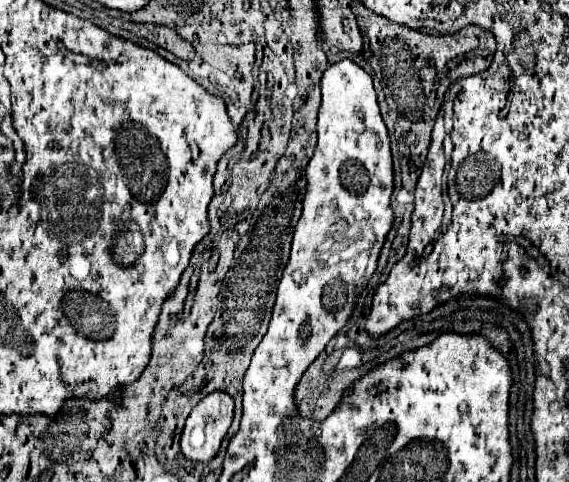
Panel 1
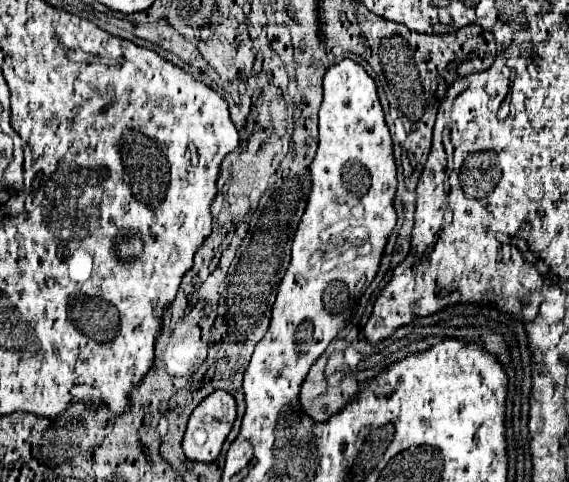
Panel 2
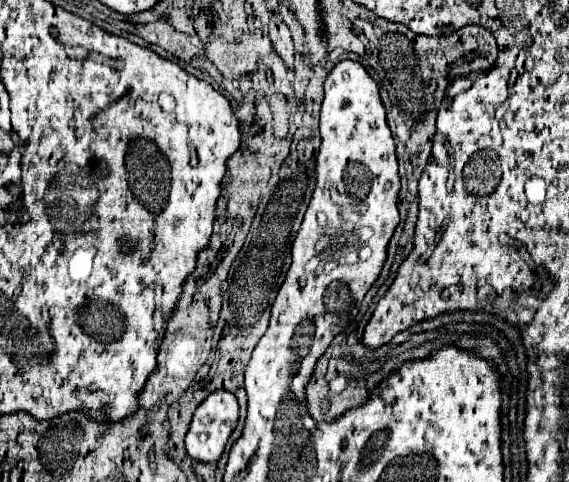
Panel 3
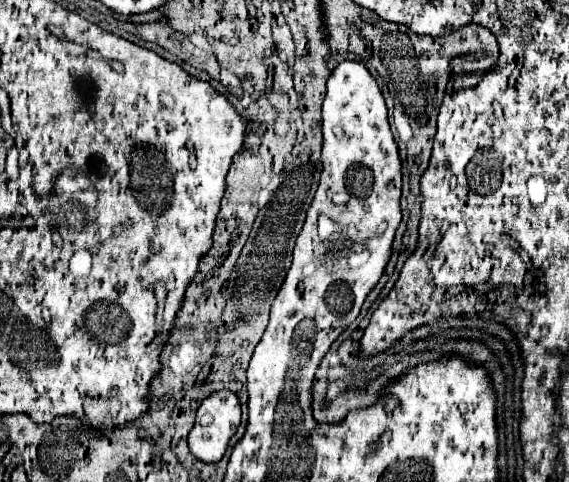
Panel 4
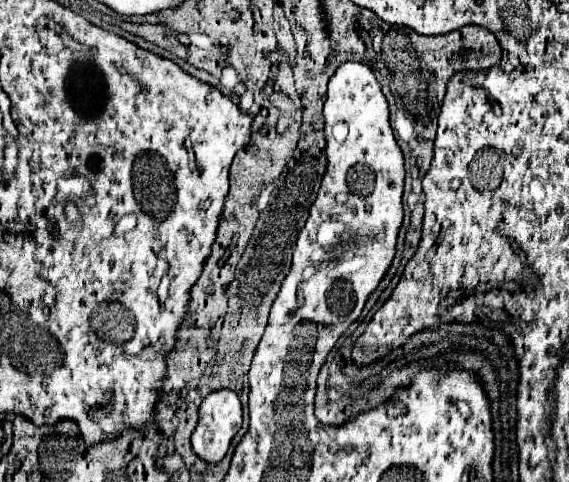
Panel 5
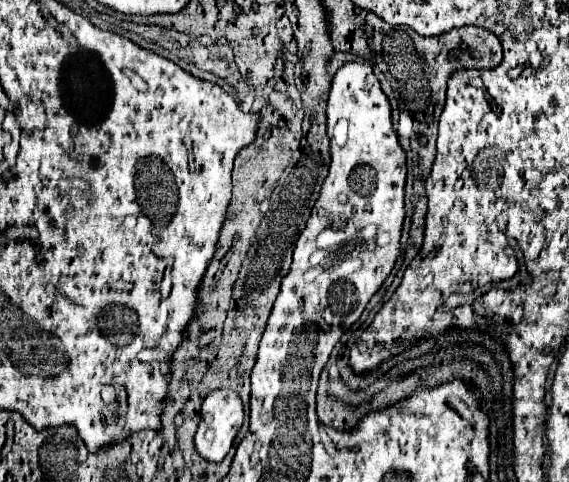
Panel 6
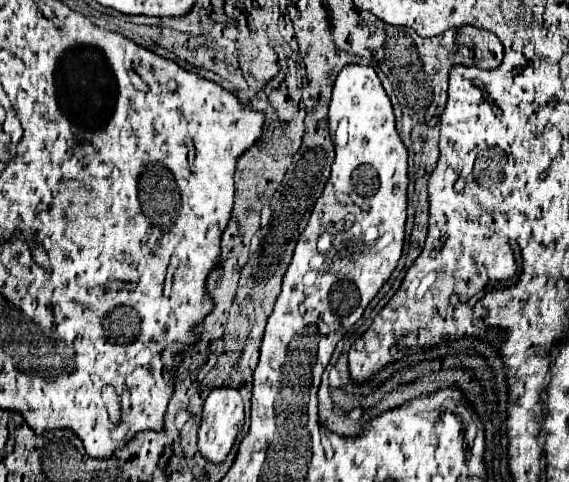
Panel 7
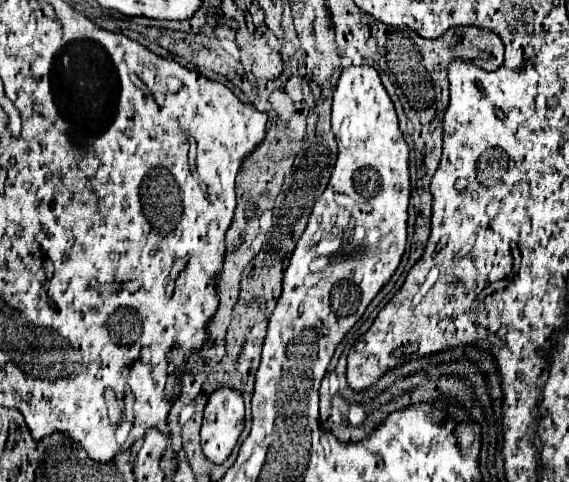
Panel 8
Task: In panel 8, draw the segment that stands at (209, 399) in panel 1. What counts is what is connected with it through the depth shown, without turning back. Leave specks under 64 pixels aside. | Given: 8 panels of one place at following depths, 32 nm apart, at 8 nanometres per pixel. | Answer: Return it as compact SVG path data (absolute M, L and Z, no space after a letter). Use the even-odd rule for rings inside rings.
M218 388L206 408L202 422L202 450L208 460L222 464L234 450L244 430L244 398L232 388Z

